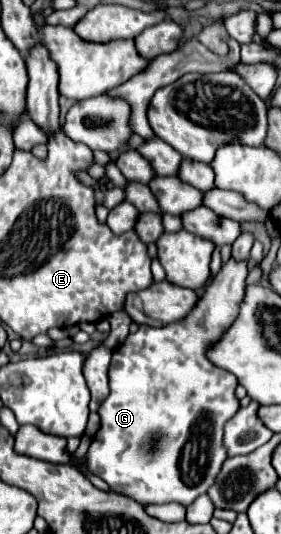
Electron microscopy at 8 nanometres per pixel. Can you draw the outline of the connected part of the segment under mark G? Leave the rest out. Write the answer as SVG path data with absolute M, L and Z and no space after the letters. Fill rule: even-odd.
M230 258L184 320L162 328L140 326L136 334L130 334L124 344L114 348L110 394L100 404L98 414L102 424L86 454L90 472L106 480L110 490L126 494L142 504L178 502L188 506L214 484L224 460L228 458L222 444L222 428L240 410L240 400L236 398L236 376L214 366L208 360L208 350L236 320L246 294L246 276L246 262L234 262Z

